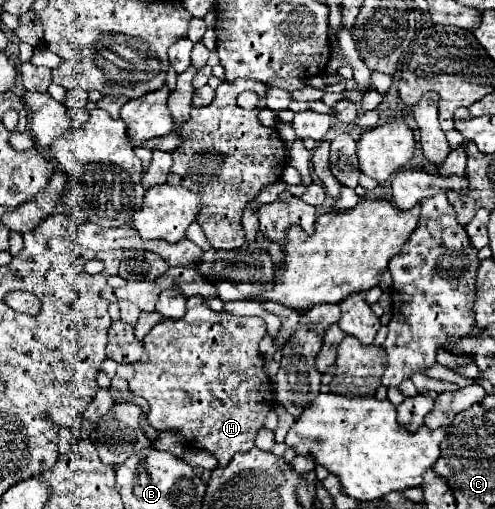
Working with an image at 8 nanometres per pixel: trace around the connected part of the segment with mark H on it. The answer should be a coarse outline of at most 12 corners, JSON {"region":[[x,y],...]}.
{"region":[[186,300],[144,336],[148,422],[228,466],[274,408],[260,318]]}

